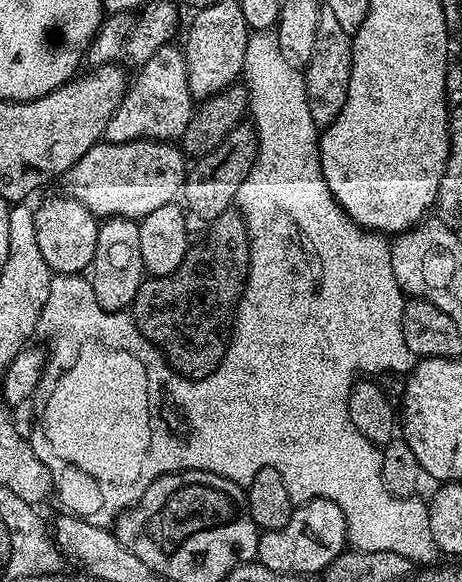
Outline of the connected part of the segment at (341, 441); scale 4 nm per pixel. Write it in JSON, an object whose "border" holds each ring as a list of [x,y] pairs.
{"border":[[[256,31],[249,36],[248,42],[246,43],[246,59],[244,60],[244,72],[242,74],[243,80],[248,80],[246,82],[247,90],[247,104],[250,106],[250,117],[253,117],[256,120],[254,122],[255,138],[259,141],[259,149],[257,151],[256,159],[253,163],[252,170],[246,175],[245,181],[242,183],[241,187],[237,191],[235,204],[238,206],[238,212],[240,212],[244,217],[244,222],[248,224],[248,246],[250,247],[250,263],[248,264],[248,282],[244,285],[244,296],[240,298],[240,306],[236,308],[236,316],[232,323],[232,335],[228,339],[228,350],[226,355],[222,359],[222,363],[216,368],[214,372],[209,377],[184,377],[180,373],[177,373],[175,369],[169,365],[168,361],[164,357],[163,353],[160,352],[156,346],[151,345],[149,341],[142,335],[142,331],[136,326],[135,321],[132,320],[131,316],[127,312],[121,311],[118,313],[111,313],[106,311],[98,303],[98,299],[94,295],[92,290],[92,282],[87,276],[77,275],[74,273],[57,273],[53,276],[52,282],[50,283],[50,297],[46,299],[46,309],[42,311],[40,316],[40,323],[38,326],[39,332],[41,334],[45,333],[46,336],[52,340],[52,350],[49,348],[46,353],[46,364],[44,367],[44,380],[43,380],[43,389],[42,397],[44,393],[44,407],[42,403],[42,417],[44,413],[44,437],[48,440],[48,445],[52,448],[52,453],[60,461],[65,461],[68,465],[73,465],[76,470],[72,473],[72,478],[69,479],[68,485],[73,489],[74,492],[80,493],[84,489],[84,485],[88,488],[88,501],[76,501],[72,505],[71,512],[75,516],[84,518],[85,521],[92,522],[93,525],[103,525],[105,527],[111,526],[113,524],[114,518],[123,513],[128,506],[132,505],[138,499],[142,499],[142,495],[146,491],[146,487],[150,487],[150,483],[154,483],[162,475],[167,473],[178,473],[185,469],[202,469],[205,473],[213,473],[219,477],[226,478],[227,481],[231,481],[233,485],[239,485],[241,487],[247,487],[252,484],[254,475],[258,475],[260,469],[276,469],[283,477],[284,482],[286,483],[286,491],[290,491],[293,502],[303,503],[305,501],[313,501],[316,497],[321,497],[327,501],[333,501],[338,503],[338,507],[342,507],[344,512],[344,518],[348,524],[348,545],[351,546],[353,550],[359,551],[361,553],[369,553],[370,551],[394,551],[398,555],[403,557],[410,558],[413,563],[424,563],[431,553],[435,554],[437,552],[436,544],[434,543],[434,535],[430,535],[430,519],[428,518],[428,505],[425,502],[416,501],[415,496],[411,497],[396,497],[392,492],[386,487],[386,483],[382,479],[382,459],[380,458],[380,449],[377,446],[373,445],[371,441],[368,441],[362,435],[362,431],[358,431],[358,427],[354,425],[350,419],[350,411],[348,410],[348,400],[350,399],[350,391],[352,390],[353,385],[356,384],[358,380],[358,375],[379,375],[386,372],[397,373],[401,375],[407,375],[412,372],[416,362],[417,357],[412,354],[410,347],[406,347],[406,339],[402,339],[402,311],[404,310],[404,303],[406,300],[406,294],[403,289],[400,288],[398,279],[394,279],[394,267],[390,267],[390,251],[392,250],[389,238],[387,236],[381,235],[375,231],[369,231],[367,229],[360,228],[351,217],[345,213],[343,207],[339,205],[337,201],[332,197],[332,192],[328,190],[328,184],[326,179],[322,175],[322,167],[320,166],[320,147],[318,144],[318,126],[314,119],[311,118],[310,113],[310,103],[308,102],[308,92],[304,86],[304,73],[301,70],[296,70],[297,66],[294,64],[291,57],[288,54],[282,51],[280,46],[279,39],[276,38],[275,32],[272,31]]]}

